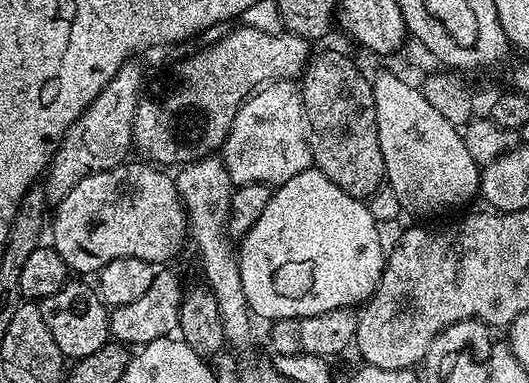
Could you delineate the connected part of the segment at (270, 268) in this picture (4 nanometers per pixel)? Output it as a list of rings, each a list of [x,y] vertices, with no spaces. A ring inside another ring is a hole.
[[[314,166],[305,169],[304,172],[294,175],[294,178],[290,178],[289,181],[279,185],[273,191],[270,202],[266,202],[266,210],[262,210],[258,222],[254,222],[254,226],[250,226],[248,233],[239,241],[240,250],[238,246],[240,277],[242,278],[244,293],[248,299],[248,307],[253,317],[260,319],[261,316],[262,319],[268,320],[267,322],[275,322],[286,318],[302,318],[303,316],[331,312],[333,308],[348,310],[353,307],[351,304],[356,304],[355,306],[363,305],[374,294],[380,276],[384,273],[386,263],[386,248],[380,245],[380,232],[376,228],[379,228],[378,221],[372,216],[372,211],[368,209],[367,203],[363,200],[354,199],[350,194],[346,194],[346,190],[338,190],[338,186],[334,186],[334,182],[330,182],[330,178],[326,178],[326,174],[322,174]]]

